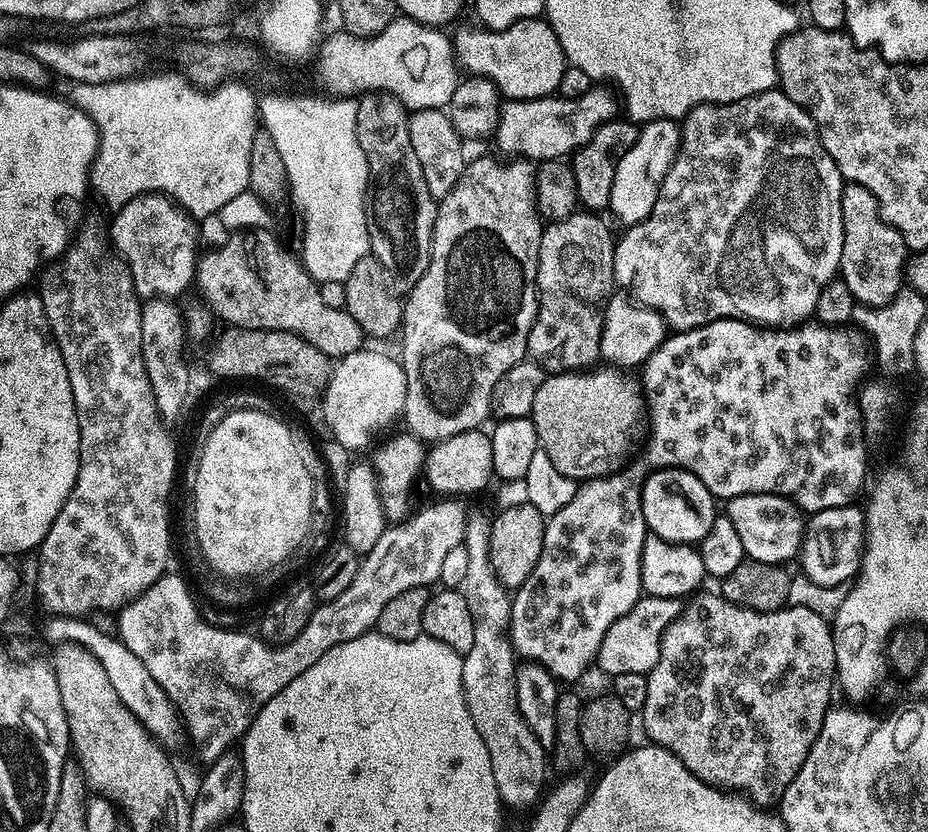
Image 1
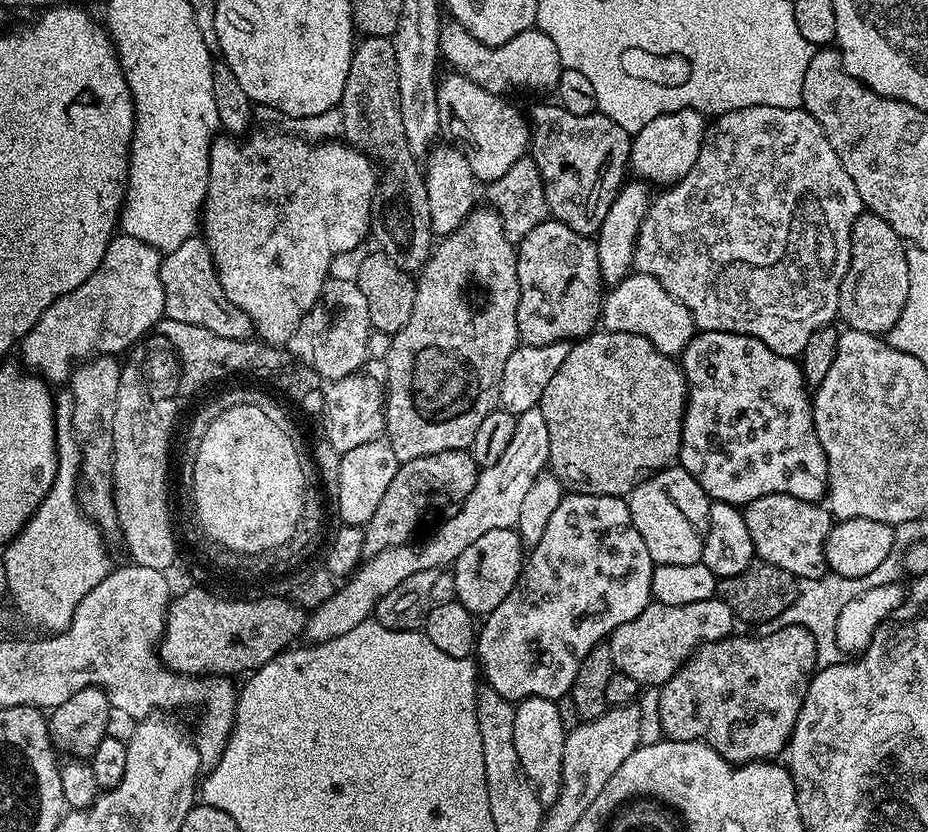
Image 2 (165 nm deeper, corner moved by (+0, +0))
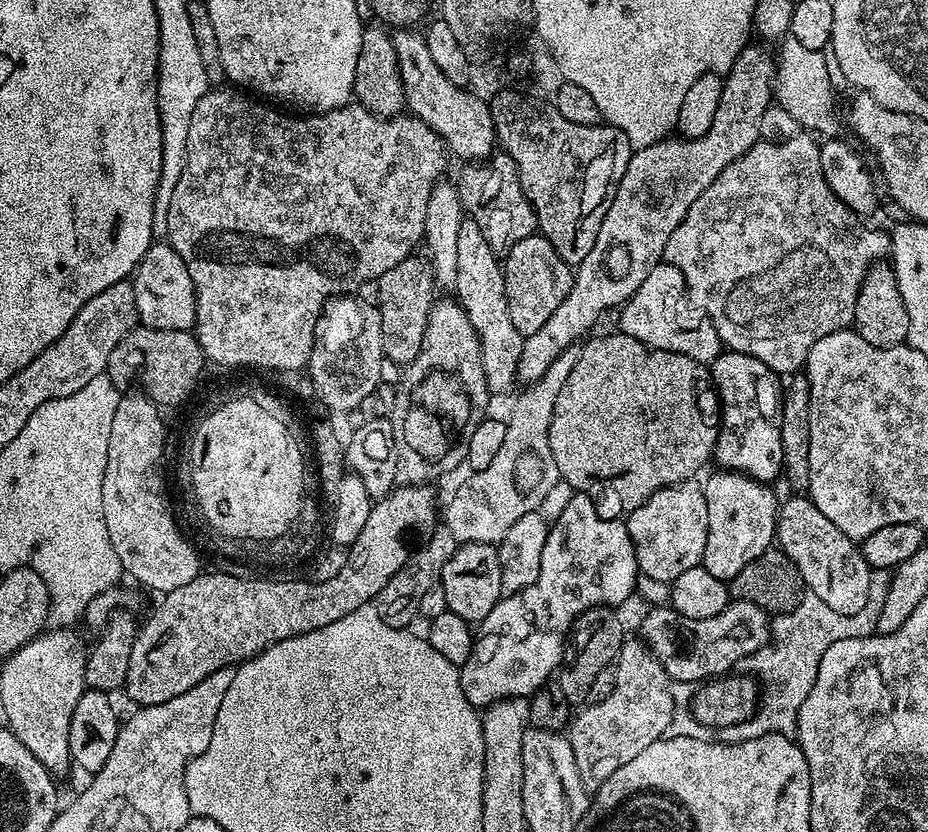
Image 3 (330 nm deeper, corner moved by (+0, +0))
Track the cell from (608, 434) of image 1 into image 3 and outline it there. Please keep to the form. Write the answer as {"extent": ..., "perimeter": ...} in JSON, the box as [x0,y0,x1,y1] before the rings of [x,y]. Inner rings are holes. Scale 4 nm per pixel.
{"extent":[548,330,720,520],"perimeter":[[[619,330],[613,332],[613,336],[593,335],[579,349],[574,370],[554,402],[548,431],[560,480],[596,501],[598,514],[607,520],[633,512],[658,490],[691,481],[692,475],[713,459],[720,433],[720,397],[705,365],[682,354],[648,348]]]}

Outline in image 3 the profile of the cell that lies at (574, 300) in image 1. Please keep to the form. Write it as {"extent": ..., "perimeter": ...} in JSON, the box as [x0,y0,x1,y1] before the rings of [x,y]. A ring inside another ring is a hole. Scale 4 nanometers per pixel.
{"extent":[502,234,573,337],"perimeter":[[[539,234],[522,238],[514,247],[508,249],[502,260],[504,281],[506,282],[506,302],[510,306],[510,318],[524,337],[542,330],[546,318],[562,306],[562,302],[572,289],[573,265],[565,262],[554,250],[552,243]]]}

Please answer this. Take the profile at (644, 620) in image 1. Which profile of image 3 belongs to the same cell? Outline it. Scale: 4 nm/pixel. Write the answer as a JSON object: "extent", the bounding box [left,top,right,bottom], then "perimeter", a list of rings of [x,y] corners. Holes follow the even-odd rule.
{"extent":[639,600,770,686],"perimeter":[[[732,600],[714,618],[686,618],[671,606],[649,607],[639,635],[664,668],[669,681],[692,686],[731,673],[740,659],[753,655],[770,640],[770,616],[754,602]]]}

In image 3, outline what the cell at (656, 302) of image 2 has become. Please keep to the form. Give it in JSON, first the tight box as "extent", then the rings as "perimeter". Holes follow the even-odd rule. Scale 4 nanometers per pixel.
{"extent":[619,262,722,365],"perimeter":[[[667,262],[656,264],[654,270],[650,270],[650,274],[646,274],[642,286],[638,286],[638,290],[634,290],[631,298],[619,309],[619,331],[623,332],[625,336],[642,342],[648,348],[682,354],[686,358],[694,358],[702,365],[711,365],[713,360],[719,358],[722,351],[718,330],[714,326],[714,322],[707,316],[706,324],[702,324],[702,328],[698,328],[696,334],[680,334],[680,330],[678,330],[680,324],[674,318],[670,320],[670,314],[674,310],[672,306],[676,302],[674,296],[680,296],[680,294],[688,294],[688,287],[684,285],[682,278],[682,270],[678,270],[678,266]]]}

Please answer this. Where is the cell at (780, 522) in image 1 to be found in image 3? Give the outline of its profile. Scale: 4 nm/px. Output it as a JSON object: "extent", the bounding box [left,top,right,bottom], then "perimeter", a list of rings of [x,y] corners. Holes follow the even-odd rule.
{"extent":[775,494,874,616],"perimeter":[[[796,494],[779,505],[776,514],[775,543],[781,552],[787,554],[790,562],[798,566],[805,589],[818,594],[831,609],[846,616],[857,616],[869,607],[871,576],[874,571],[858,547],[814,502],[804,494]],[[862,611],[862,612],[861,612]]]}

